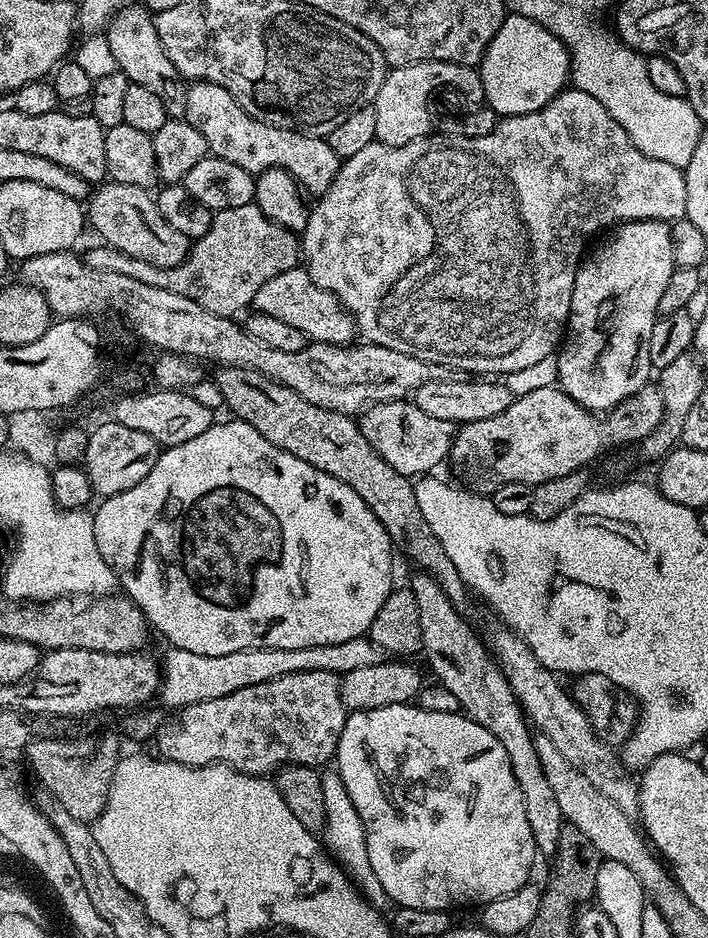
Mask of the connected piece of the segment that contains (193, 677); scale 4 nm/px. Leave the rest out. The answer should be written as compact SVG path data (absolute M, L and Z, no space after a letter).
M367 635L359 636L358 638L350 638L350 642L338 642L337 644L331 644L330 646L302 646L302 650L278 650L277 648L247 648L246 650L234 650L234 654L214 654L213 656L207 656L206 654L190 654L190 650L182 650L181 648L169 647L168 653L165 654L164 660L162 659L162 679L160 682L160 691L158 693L159 699L164 699L164 704L168 708L173 710L179 710L190 706L191 704L197 704L198 702L210 702L214 698L226 698L226 694L234 694L234 690L242 690L246 686L258 686L258 682L274 682L274 678L286 678L286 674L302 674L303 672L309 672L310 670L326 670L327 672L335 672L337 674L343 674L350 670L363 670L365 666L374 666L375 664L381 664L386 659L386 653L377 646L373 640L369 640Z

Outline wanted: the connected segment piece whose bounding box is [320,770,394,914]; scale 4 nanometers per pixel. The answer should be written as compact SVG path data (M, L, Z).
M329 770L328 773L325 771L320 781L323 805L326 806L326 822L322 833L323 847L332 857L336 867L344 871L344 875L370 907L381 914L391 913L394 908L392 899L390 894L386 894L382 882L378 882L378 877L370 866L370 854L366 854L366 830L362 826L362 818L358 818L358 810L354 810L354 802L350 802L350 794L346 794L346 786L340 773L335 770Z

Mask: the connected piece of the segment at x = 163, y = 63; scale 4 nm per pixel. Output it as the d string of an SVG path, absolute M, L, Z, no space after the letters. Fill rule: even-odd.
M143 6L126 7L108 23L106 35L118 69L126 74L128 81L138 86L146 86L146 90L158 94L169 117L183 117L186 110L186 84L174 62L166 58L153 13Z

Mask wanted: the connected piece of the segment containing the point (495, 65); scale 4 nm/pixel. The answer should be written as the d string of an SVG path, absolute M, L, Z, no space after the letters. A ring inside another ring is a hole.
M508 14L502 26L498 26L498 34L490 38L490 46L480 59L478 71L487 107L503 118L542 110L542 106L549 104L569 83L570 61L564 43L550 34L546 26L525 16Z

